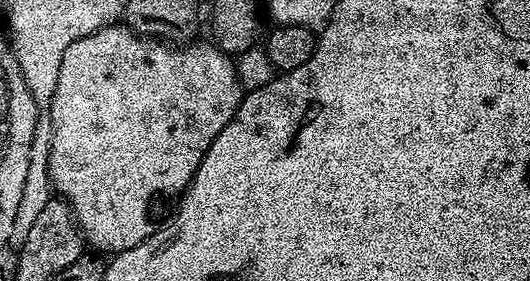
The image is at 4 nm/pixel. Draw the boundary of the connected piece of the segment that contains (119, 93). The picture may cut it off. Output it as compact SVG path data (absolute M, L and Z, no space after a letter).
M116 23L99 29L85 39L79 39L65 51L65 59L61 61L61 75L57 77L57 91L52 92L53 143L48 161L48 175L54 192L70 205L86 244L104 254L114 255L125 252L129 247L137 247L137 243L141 243L160 229L168 220L168 217L161 213L161 209L169 210L169 207L178 209L179 202L183 200L184 193L191 185L205 151L209 151L213 139L217 139L217 135L221 135L225 123L229 123L229 119L233 119L233 115L237 111L241 100L241 86L239 76L235 73L236 62L214 44L195 44L176 47L174 44L164 43L159 39L142 36L126 24Z

